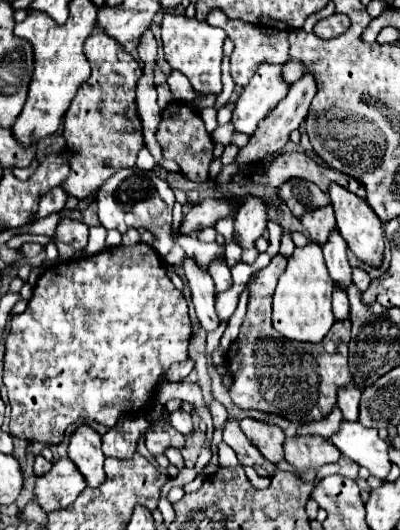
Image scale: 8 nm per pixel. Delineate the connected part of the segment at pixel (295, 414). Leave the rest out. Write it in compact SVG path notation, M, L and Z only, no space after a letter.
M268 297L248 301L248 313L240 327L240 335L226 353L226 365L234 379L230 397L242 409L276 413L300 425L322 421L336 407L338 389L352 381L348 369L350 321L336 321L326 339L316 345L288 341L288 349L266 349L266 345L270 345L268 341L284 341L272 327L270 301Z

